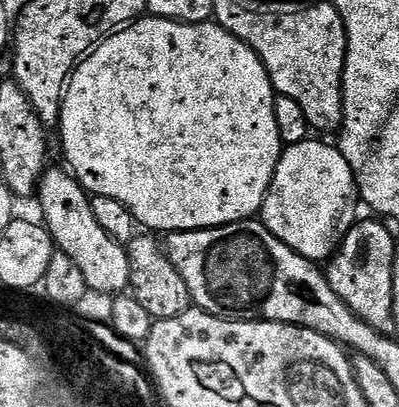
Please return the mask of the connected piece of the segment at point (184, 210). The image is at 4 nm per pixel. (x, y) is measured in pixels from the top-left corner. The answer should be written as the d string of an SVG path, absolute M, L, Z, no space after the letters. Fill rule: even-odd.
M142 16L140 19L109 34L96 46L73 71L69 84L65 87L65 98L61 104L61 149L65 152L64 164L68 166L85 192L93 197L116 199L123 203L131 215L135 215L138 226L156 231L161 235L182 233L192 229L214 229L220 225L230 225L236 221L248 221L260 214L275 167L281 158L281 136L275 123L273 98L275 90L259 55L245 41L228 33L222 25L204 21L188 25L178 21L168 21L158 17Z

